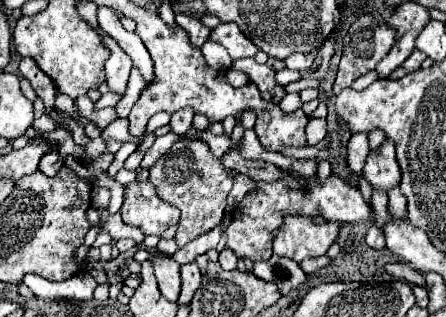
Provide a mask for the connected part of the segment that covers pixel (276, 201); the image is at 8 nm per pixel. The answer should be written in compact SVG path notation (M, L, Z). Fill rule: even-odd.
M289 170L289 176L299 180L299 188L291 190L285 180L257 182L257 186L237 204L233 212L233 222L227 228L227 246L237 254L237 258L249 258L253 262L269 260L273 254L273 230L281 226L287 214L293 216L321 216L325 220L339 222L365 222L371 214L369 204L363 200L361 192L345 184L343 180L329 176L325 182L317 182L317 176L301 176Z

